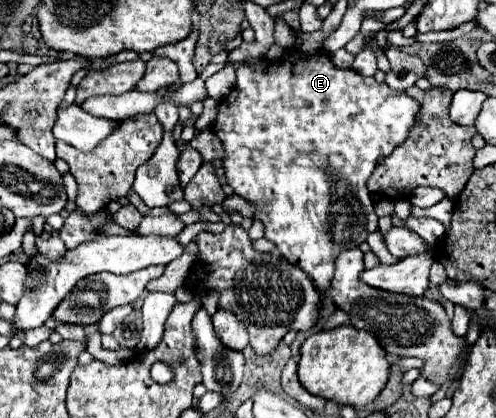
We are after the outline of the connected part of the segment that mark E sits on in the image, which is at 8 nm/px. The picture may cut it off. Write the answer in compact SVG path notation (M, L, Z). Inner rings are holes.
M294 49L294 51L286 53L282 57L282 61L278 61L278 63L262 61L256 71L252 71L248 65L240 65L236 69L236 77L238 77L236 91L232 91L226 97L228 107L220 107L220 113L214 123L214 133L218 135L218 139L222 141L222 145L226 149L226 157L222 159L222 165L226 169L226 179L240 197L248 199L250 203L254 203L258 207L258 211L254 213L254 219L260 219L264 223L264 227L266 227L264 237L268 241L276 243L282 257L286 257L292 265L298 265L316 283L318 291L326 293L330 289L330 281L334 275L334 263L336 263L338 255L346 249L356 249L360 243L366 241L368 233L378 229L378 215L374 213L374 205L370 201L366 181L372 175L378 161L382 157L388 157L398 145L402 145L406 141L410 129L416 123L420 103L416 103L414 97L406 95L406 91L394 91L386 83L378 83L374 77L364 77L364 75L356 73L354 69L336 69L326 53L314 53L308 57Z

